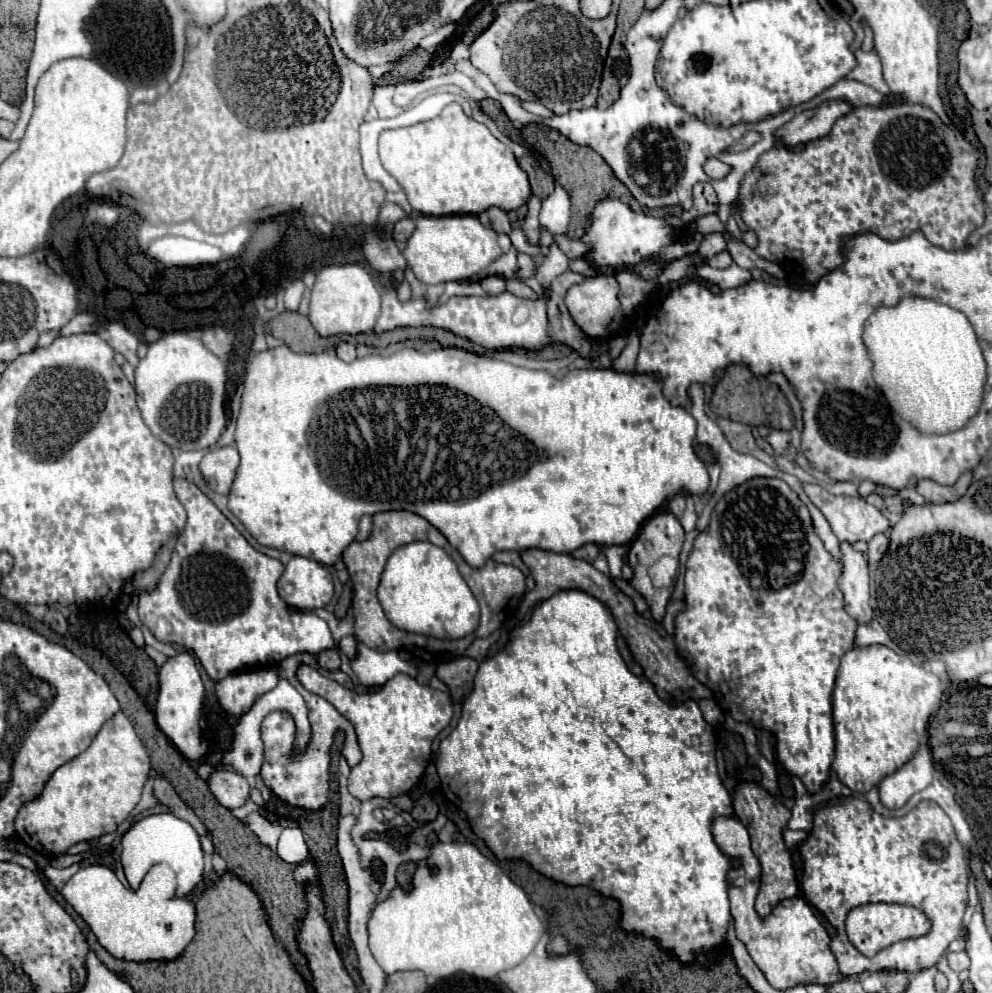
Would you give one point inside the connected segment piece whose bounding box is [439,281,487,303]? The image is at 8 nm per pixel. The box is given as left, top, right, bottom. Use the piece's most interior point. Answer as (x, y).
(463, 287)

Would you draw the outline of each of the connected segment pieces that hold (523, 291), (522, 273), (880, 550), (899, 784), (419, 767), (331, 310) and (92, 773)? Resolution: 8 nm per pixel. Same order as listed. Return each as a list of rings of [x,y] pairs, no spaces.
[[[507,279],[507,291],[517,295],[517,297],[527,297],[527,299],[535,299],[537,293],[533,293],[523,281],[519,279]]]
[[[519,253],[519,263],[517,263],[517,271],[519,271],[519,279],[527,279],[531,275],[535,275],[535,263],[529,255]]]
[[[879,533],[879,535],[875,535],[871,541],[869,541],[869,563],[879,563],[881,561],[881,557],[885,555],[885,551],[887,551],[887,545],[889,545],[889,537],[887,535],[883,535],[883,533]]]
[[[921,745],[905,765],[901,765],[895,773],[887,775],[879,783],[881,803],[889,809],[903,807],[913,793],[923,791],[931,783],[933,773],[935,769],[931,751],[927,745]]]
[[[307,665],[299,667],[297,677],[307,691],[325,697],[343,717],[355,725],[363,759],[351,769],[349,775],[349,791],[353,797],[359,801],[371,797],[393,799],[409,793],[417,785],[429,763],[433,739],[449,725],[453,717],[449,693],[431,689],[429,685],[419,685],[405,673],[391,677],[381,689],[367,693],[345,689],[337,681],[323,677],[317,669]]]
[[[357,263],[329,265],[317,273],[309,301],[309,321],[321,337],[371,333],[381,313],[381,297],[369,271]]]
[[[119,711],[97,733],[87,751],[59,767],[43,789],[43,795],[21,807],[15,829],[31,849],[57,857],[71,845],[113,833],[141,799],[151,763],[131,721]]]

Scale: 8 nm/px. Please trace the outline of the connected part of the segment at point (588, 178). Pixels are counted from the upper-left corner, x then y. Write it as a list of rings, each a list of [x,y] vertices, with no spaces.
[[[531,123],[527,127],[523,127],[523,139],[533,145],[535,149],[539,147],[543,151],[543,155],[547,157],[547,161],[553,165],[551,173],[555,177],[555,181],[561,183],[563,189],[567,189],[569,197],[571,197],[571,223],[569,223],[569,229],[567,229],[567,237],[577,241],[585,235],[585,231],[589,229],[591,225],[591,211],[593,207],[611,197],[611,199],[621,199],[623,203],[627,203],[631,209],[637,209],[639,211],[639,203],[635,201],[635,197],[629,193],[629,189],[613,175],[611,167],[605,163],[605,159],[595,153],[593,149],[589,147],[581,147],[581,145],[575,145],[571,143],[567,137],[559,135],[557,133],[557,139],[555,139],[555,131],[549,131],[547,129],[547,137],[545,137],[545,127],[539,125],[539,123]]]

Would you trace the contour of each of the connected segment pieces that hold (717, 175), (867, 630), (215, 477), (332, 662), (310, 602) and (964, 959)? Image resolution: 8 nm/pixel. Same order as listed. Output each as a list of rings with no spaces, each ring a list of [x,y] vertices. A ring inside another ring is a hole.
[[[711,157],[711,159],[707,159],[707,163],[705,163],[705,173],[711,177],[711,179],[715,179],[715,181],[719,181],[719,179],[723,179],[723,177],[727,177],[729,175],[729,171],[731,171],[731,167],[727,165],[727,163],[723,163],[723,161],[719,161],[719,159],[715,159],[715,157]]]
[[[871,621],[869,625],[859,625],[855,643],[857,645],[877,645],[879,643],[879,645],[885,645],[885,647],[901,653],[901,649],[895,643],[891,643],[891,637],[883,631],[883,627],[879,627],[877,621]]]
[[[211,447],[205,453],[203,461],[199,463],[199,469],[207,485],[221,495],[229,495],[237,467],[239,467],[239,451],[235,447]]]
[[[335,649],[321,651],[317,655],[317,661],[319,661],[321,669],[327,669],[327,671],[337,671],[339,669],[339,653]]]
[[[299,555],[287,563],[277,587],[289,605],[303,611],[325,607],[335,593],[329,569]]]
[[[965,951],[949,953],[947,959],[949,959],[949,967],[951,967],[955,973],[959,973],[959,971],[963,971],[963,969],[969,967],[969,955],[967,955]]]

